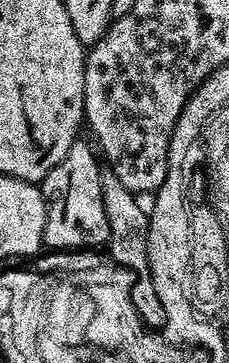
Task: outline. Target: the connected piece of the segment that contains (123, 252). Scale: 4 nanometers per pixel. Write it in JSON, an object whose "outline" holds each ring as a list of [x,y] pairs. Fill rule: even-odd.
{"outline":[[[103,172],[102,190],[104,191],[104,215],[108,215],[108,227],[110,228],[108,256],[111,261],[115,261],[117,265],[126,266],[134,274],[132,303],[143,326],[154,331],[161,330],[166,324],[166,312],[156,295],[156,283],[152,283],[152,275],[148,267],[149,216],[144,211],[140,211],[140,206],[134,198],[135,193],[128,187],[124,187],[124,183],[120,183],[120,179],[116,179],[114,173]]]}

